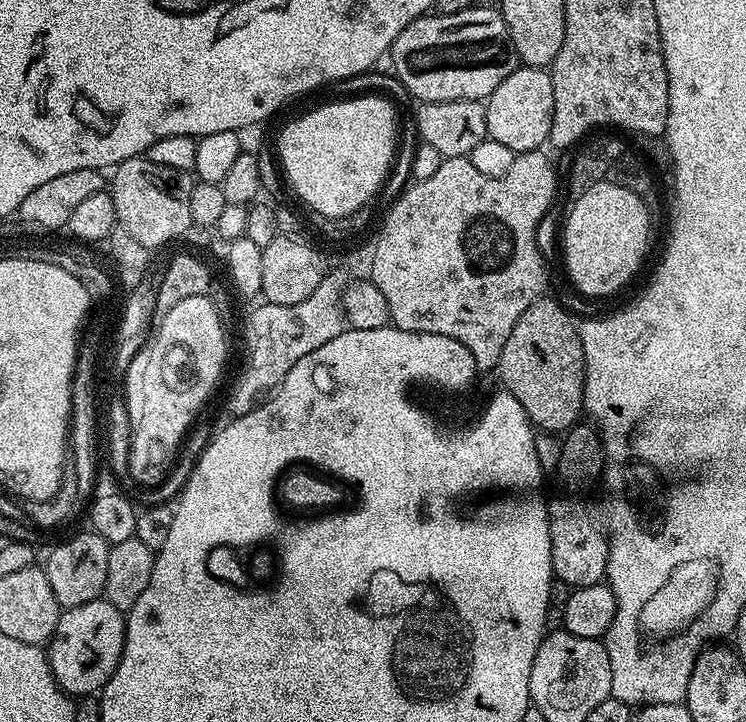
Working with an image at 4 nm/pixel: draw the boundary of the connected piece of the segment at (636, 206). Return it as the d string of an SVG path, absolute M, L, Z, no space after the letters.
M595 184L583 189L577 196L580 197L569 210L568 221L564 224L564 264L578 291L588 296L608 296L618 291L639 270L648 252L648 235L652 232L648 225L649 205L637 192L617 184Z

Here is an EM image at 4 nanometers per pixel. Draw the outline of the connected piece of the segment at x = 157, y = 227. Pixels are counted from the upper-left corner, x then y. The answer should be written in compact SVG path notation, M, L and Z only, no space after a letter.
M144 156L117 164L110 176L110 191L119 227L134 234L134 238L149 250L157 250L178 239L187 228L193 227L190 218L192 189L188 179L187 175L158 166L158 162L150 162Z

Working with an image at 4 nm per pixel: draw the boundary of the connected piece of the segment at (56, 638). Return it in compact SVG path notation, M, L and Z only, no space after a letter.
M101 598L94 602L86 602L86 606L74 606L61 611L60 621L54 630L52 639L47 645L48 661L52 667L54 678L60 687L73 698L88 698L99 693L101 688L114 674L118 662L124 657L124 625L125 613L118 610L107 598Z

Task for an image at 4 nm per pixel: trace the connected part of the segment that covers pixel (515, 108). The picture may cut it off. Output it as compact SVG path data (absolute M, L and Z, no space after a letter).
M517 66L510 75L503 80L498 86L498 90L494 90L488 95L487 101L484 104L484 109L486 110L486 126L488 127L488 139L494 142L502 142L502 146L510 146L510 150L514 153L521 152L535 152L541 146L547 145L549 143L552 134L552 119L554 118L554 82L552 81L551 71L542 68L530 68L527 66Z

